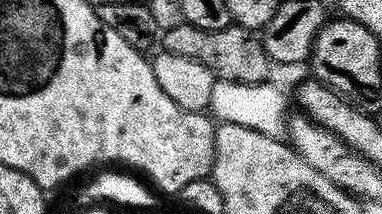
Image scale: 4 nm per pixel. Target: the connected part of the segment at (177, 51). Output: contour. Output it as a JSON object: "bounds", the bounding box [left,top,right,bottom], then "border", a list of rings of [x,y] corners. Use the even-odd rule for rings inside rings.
{"bounds":[163,22,270,86],"border":[[[180,22],[178,28],[163,31],[163,49],[174,56],[187,56],[190,60],[198,60],[205,68],[210,68],[212,75],[221,82],[234,84],[250,84],[255,86],[263,83],[268,74],[270,59],[264,51],[263,41],[253,31],[235,24],[219,28],[218,31],[206,31],[205,28],[192,26],[188,22]]]}

